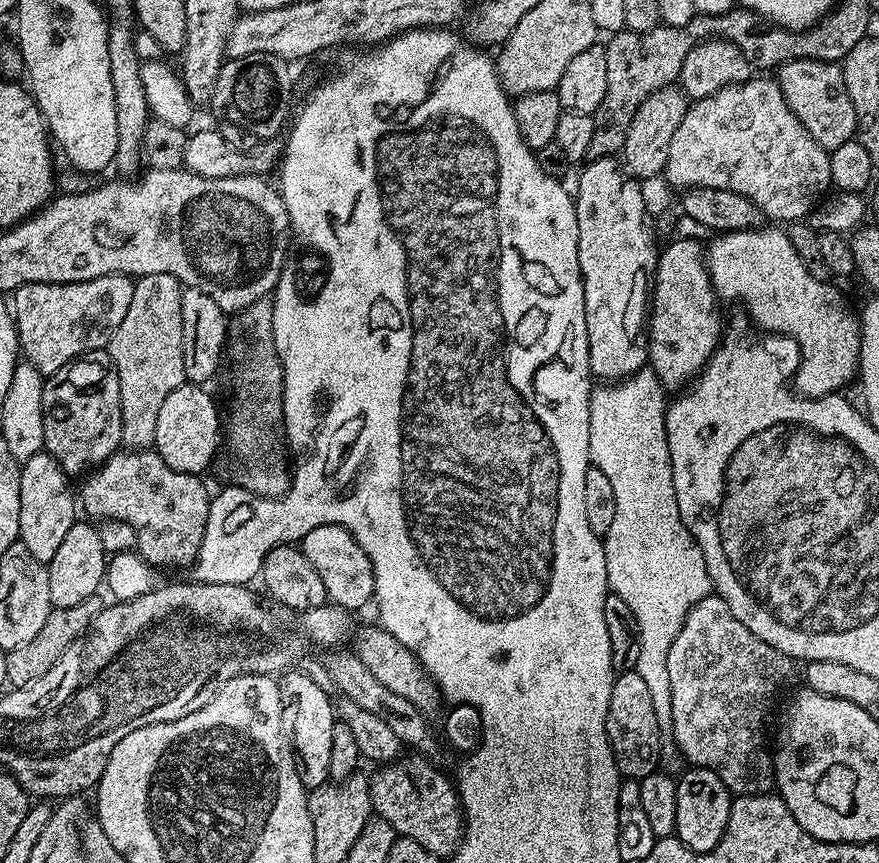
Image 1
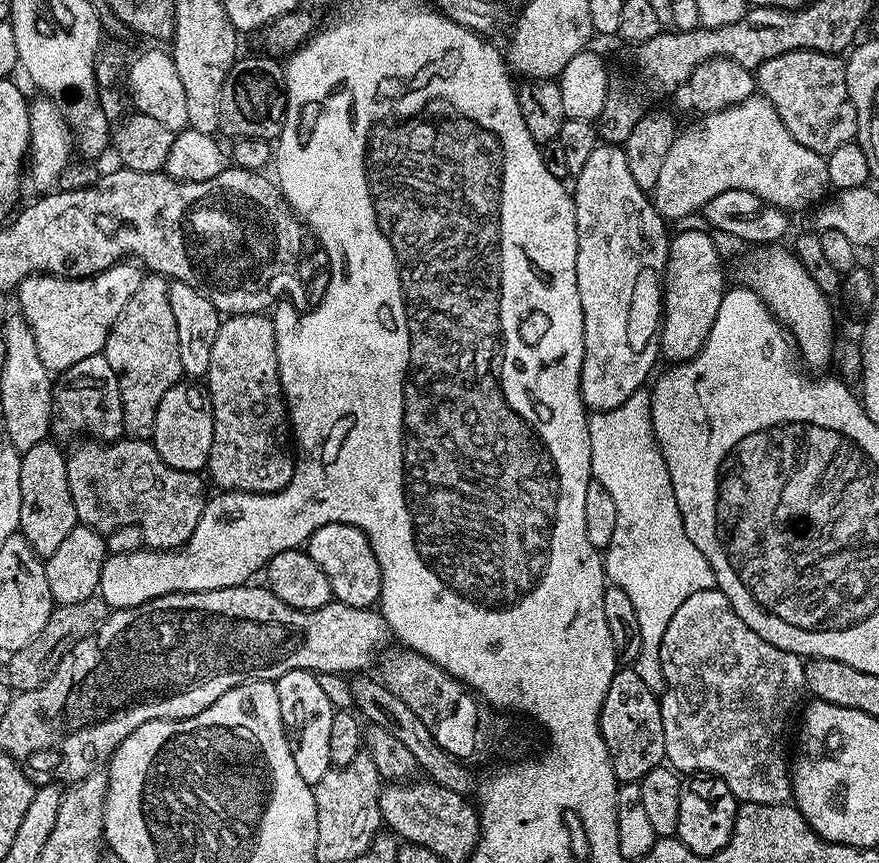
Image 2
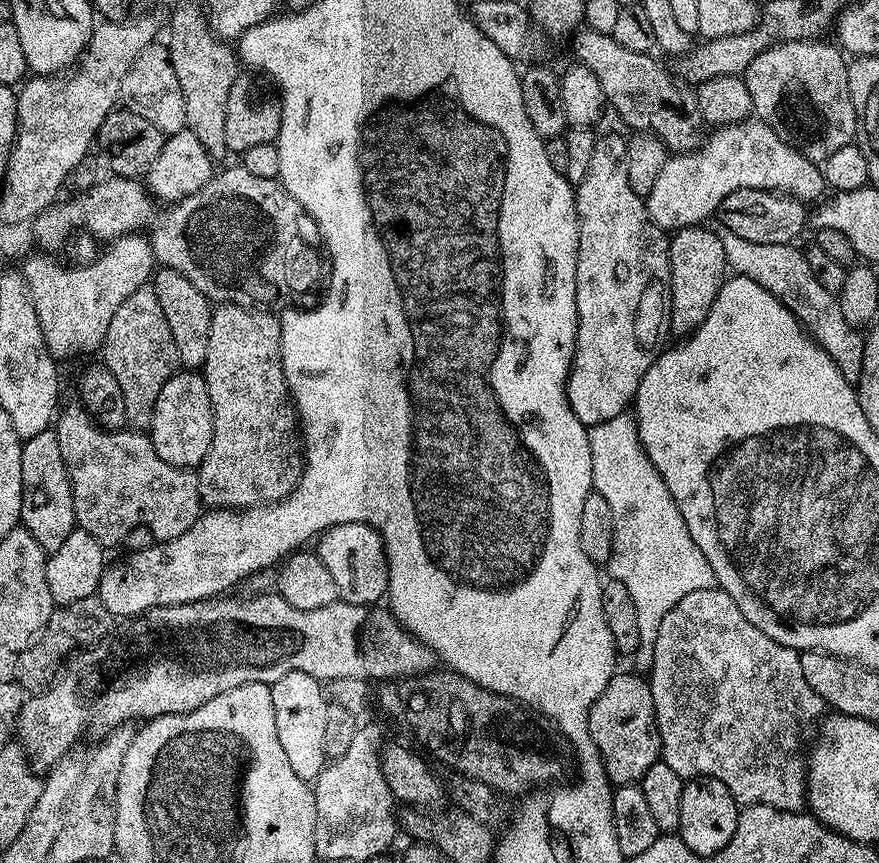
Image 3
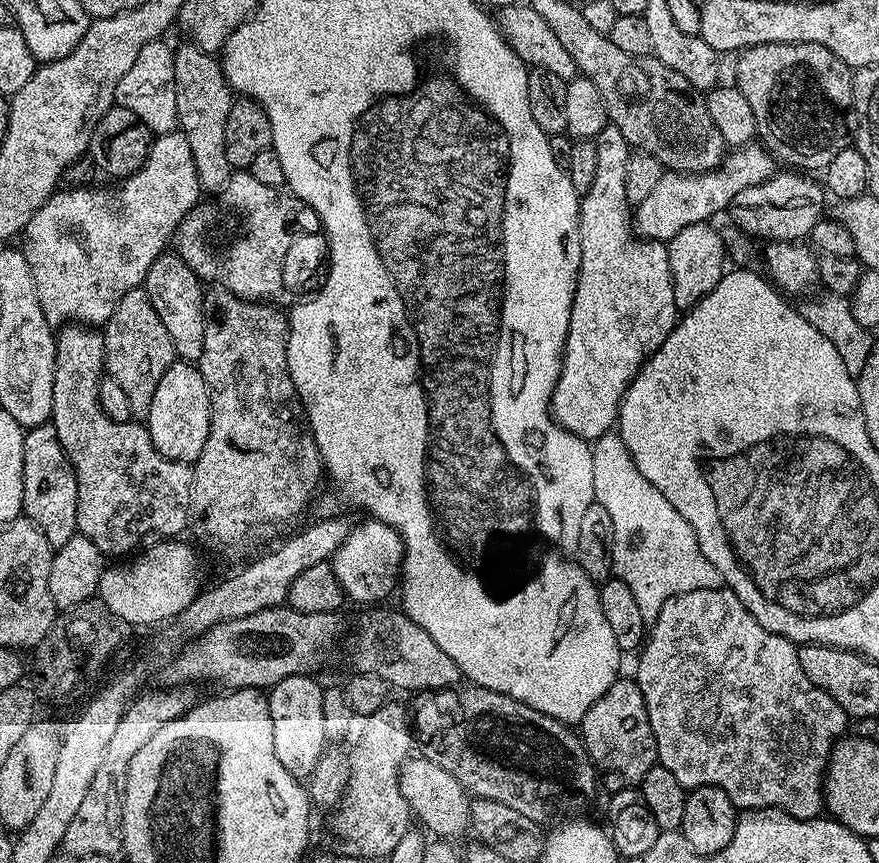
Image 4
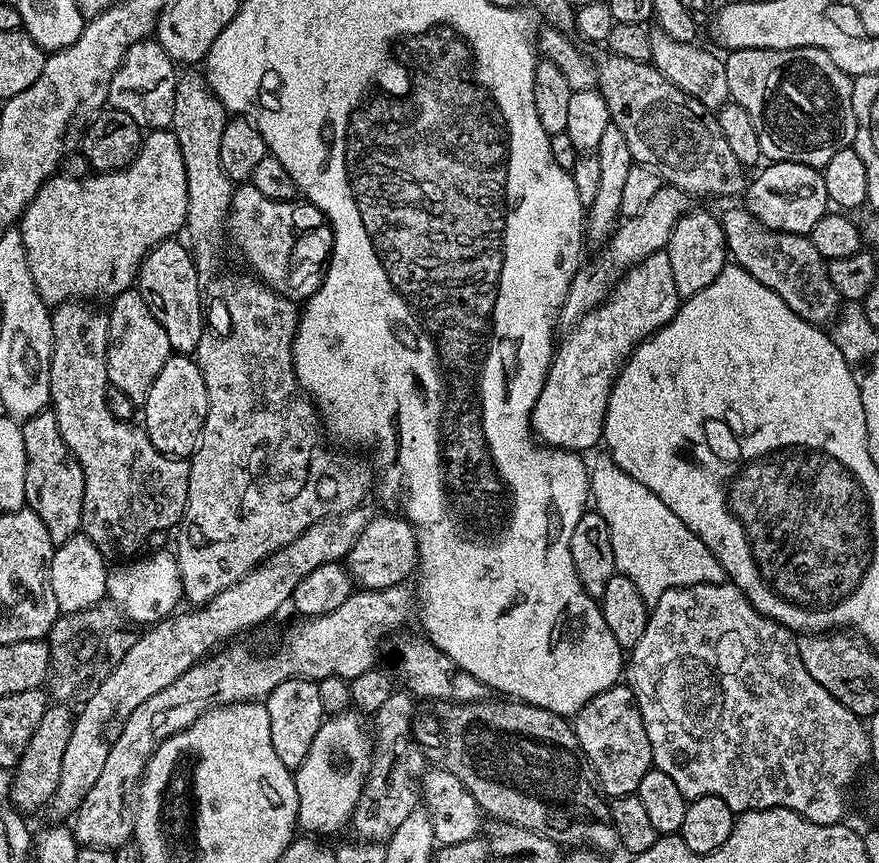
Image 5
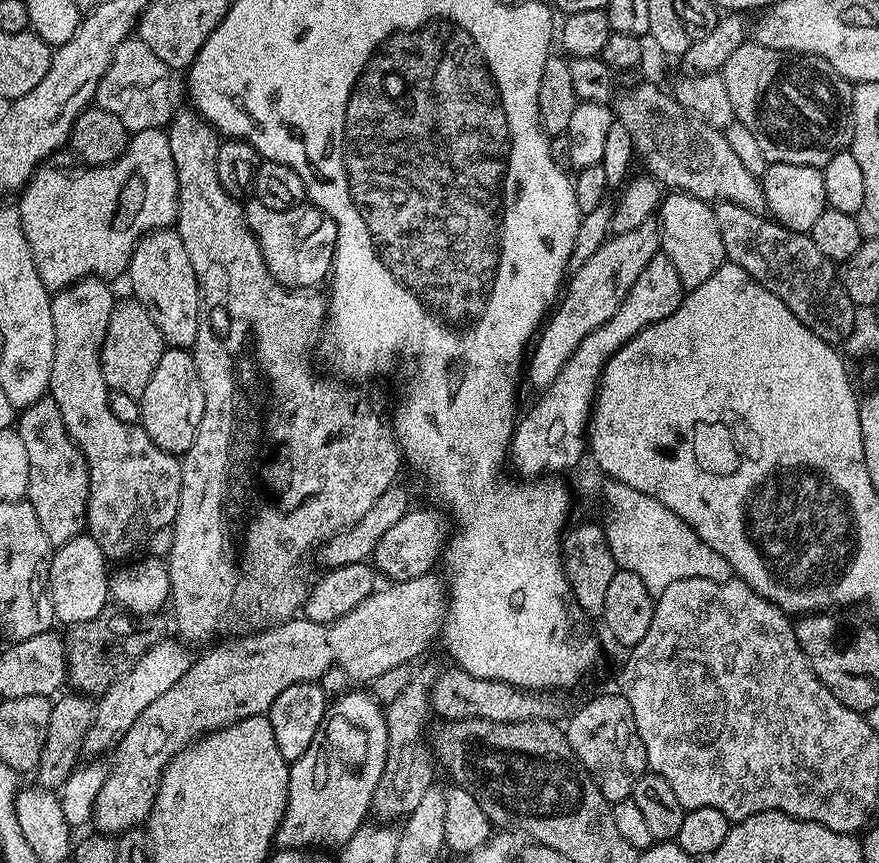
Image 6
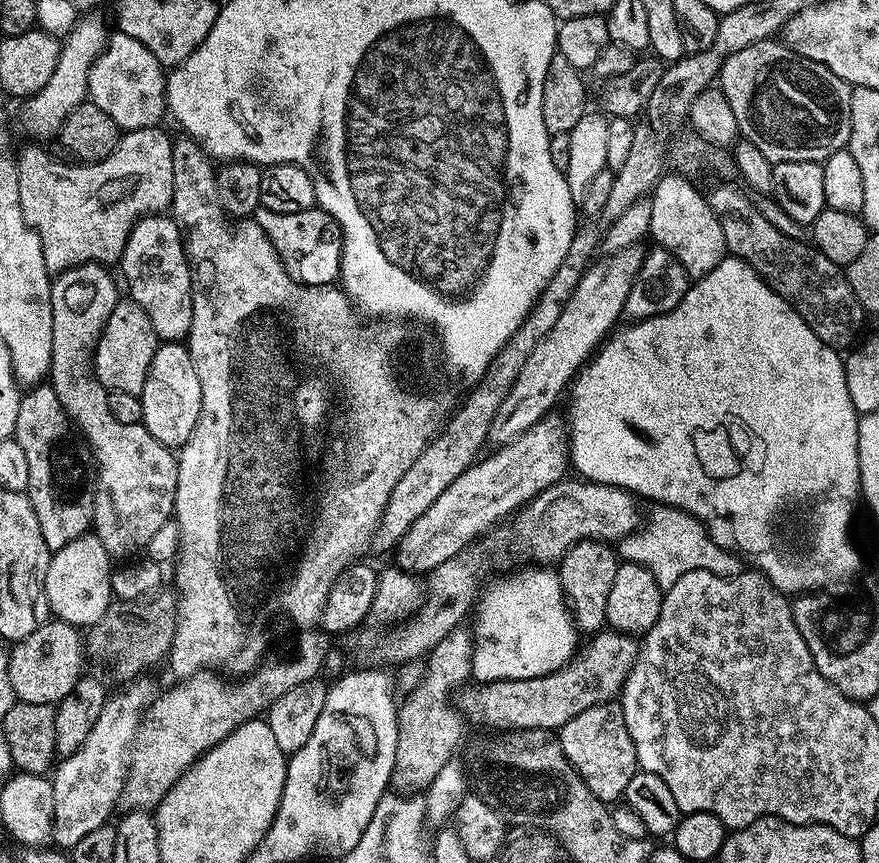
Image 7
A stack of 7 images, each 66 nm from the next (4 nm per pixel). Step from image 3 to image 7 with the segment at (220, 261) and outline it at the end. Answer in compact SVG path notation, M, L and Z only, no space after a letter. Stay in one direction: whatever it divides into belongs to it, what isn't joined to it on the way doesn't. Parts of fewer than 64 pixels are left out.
M317 206L296 213L275 213L263 207L256 209L254 219L274 246L282 266L297 284L332 284L340 274L340 255L344 242L336 219Z

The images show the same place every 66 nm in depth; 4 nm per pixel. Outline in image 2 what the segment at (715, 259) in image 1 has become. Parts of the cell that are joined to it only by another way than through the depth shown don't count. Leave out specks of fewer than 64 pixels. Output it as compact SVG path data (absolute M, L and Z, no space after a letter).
M756 246L748 250L740 260L739 283L754 290L791 333L803 363L807 367L809 364L812 368L824 368L834 360L832 335L836 332L836 316L828 305L831 304L829 297L820 292L814 278L806 274L806 266L802 266L795 251L788 249L787 252L780 247L784 246Z

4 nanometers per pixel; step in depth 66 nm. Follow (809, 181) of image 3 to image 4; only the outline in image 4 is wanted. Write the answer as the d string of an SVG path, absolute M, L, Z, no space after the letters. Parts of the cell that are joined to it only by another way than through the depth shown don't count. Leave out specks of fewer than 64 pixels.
M740 146L729 151L720 163L719 168L712 172L670 172L665 171L662 178L658 178L654 191L634 208L634 231L637 236L646 240L669 241L678 234L678 230L686 230L691 224L703 224L712 214L727 209L732 203L734 194L746 190L746 186L758 186L766 182L777 171L778 164L771 152L763 146Z

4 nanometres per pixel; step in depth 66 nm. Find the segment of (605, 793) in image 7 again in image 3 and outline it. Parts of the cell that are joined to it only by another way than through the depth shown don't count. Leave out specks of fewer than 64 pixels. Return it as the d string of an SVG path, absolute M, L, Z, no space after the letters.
M613 672L610 682L606 682L606 690L598 694L588 711L588 733L594 738L594 746L598 746L608 779L616 786L637 783L650 766L662 760L654 694L643 675L632 672Z

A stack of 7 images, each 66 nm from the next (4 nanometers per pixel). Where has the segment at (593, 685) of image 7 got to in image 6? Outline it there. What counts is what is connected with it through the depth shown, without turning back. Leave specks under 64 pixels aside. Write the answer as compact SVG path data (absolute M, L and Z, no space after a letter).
M451 666L430 686L430 708L433 713L445 716L445 721L482 718L492 722L526 722L527 720L552 720L560 704L548 690L516 688L495 678L475 676L464 668Z

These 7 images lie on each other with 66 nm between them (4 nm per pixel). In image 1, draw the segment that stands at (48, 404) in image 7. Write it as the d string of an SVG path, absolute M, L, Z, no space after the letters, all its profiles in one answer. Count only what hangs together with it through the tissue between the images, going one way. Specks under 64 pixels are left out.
M46 451L34 454L34 458L21 463L18 482L18 543L26 546L26 550L30 550L30 554L34 554L34 558L38 558L38 562L45 566L50 558L54 558L54 553L70 531L70 526L78 519L78 500L74 495L74 488L68 484L71 484L69 476Z

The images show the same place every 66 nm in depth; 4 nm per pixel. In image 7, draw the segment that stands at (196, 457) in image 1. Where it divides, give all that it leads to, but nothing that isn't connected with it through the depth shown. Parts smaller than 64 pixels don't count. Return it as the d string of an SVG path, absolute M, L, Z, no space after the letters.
M164 342L157 347L154 362L150 362L146 386L139 397L144 428L166 447L173 450L183 448L190 434L194 434L198 414L202 410L202 382L198 382L192 356L183 343Z

